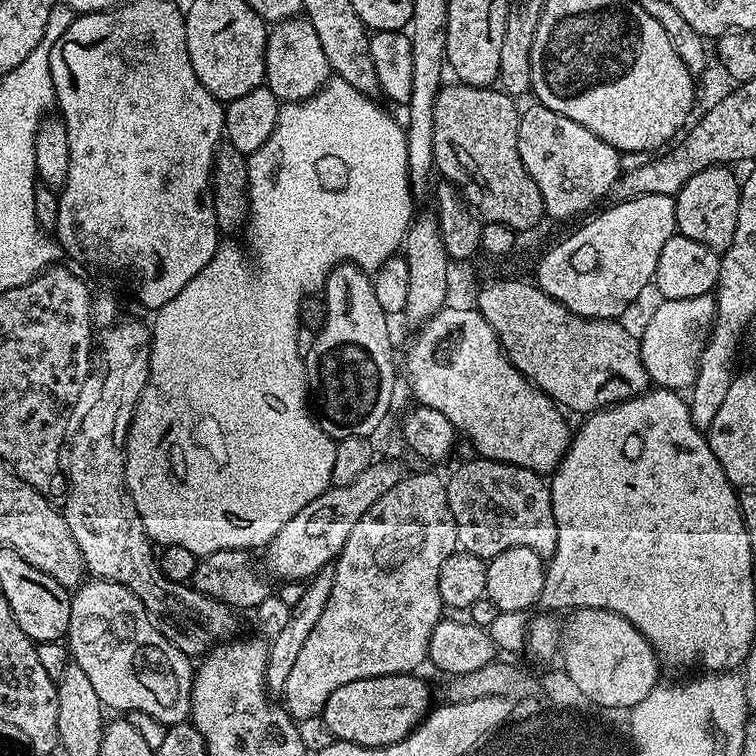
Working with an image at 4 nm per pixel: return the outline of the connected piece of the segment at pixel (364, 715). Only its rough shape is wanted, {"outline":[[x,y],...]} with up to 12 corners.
{"outline":[[419,675],[346,682],[326,698],[329,734],[380,748],[380,694],[408,706],[413,732],[432,692]]}

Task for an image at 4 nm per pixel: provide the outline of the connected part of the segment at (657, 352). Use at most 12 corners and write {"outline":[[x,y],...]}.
{"outline":[[715,295],[659,301],[640,353],[669,390],[696,381]]}

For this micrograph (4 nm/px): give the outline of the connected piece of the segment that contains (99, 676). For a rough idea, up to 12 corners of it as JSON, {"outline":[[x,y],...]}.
{"outline":[[126,586],[71,593],[66,647],[105,709],[165,726],[193,661]]}

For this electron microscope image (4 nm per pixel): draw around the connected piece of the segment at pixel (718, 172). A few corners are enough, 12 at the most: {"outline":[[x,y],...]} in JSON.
{"outline":[[707,168],[676,193],[676,231],[730,246],[741,185]]}

